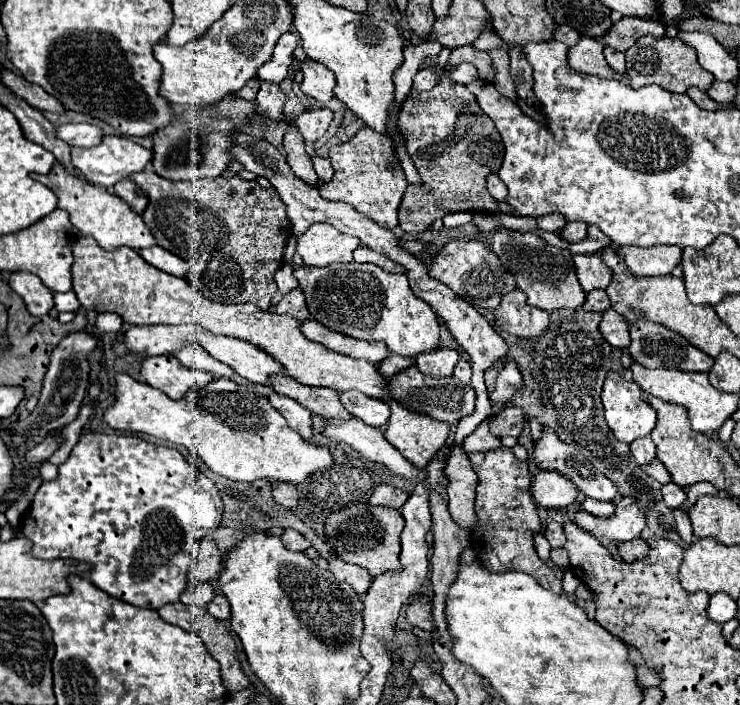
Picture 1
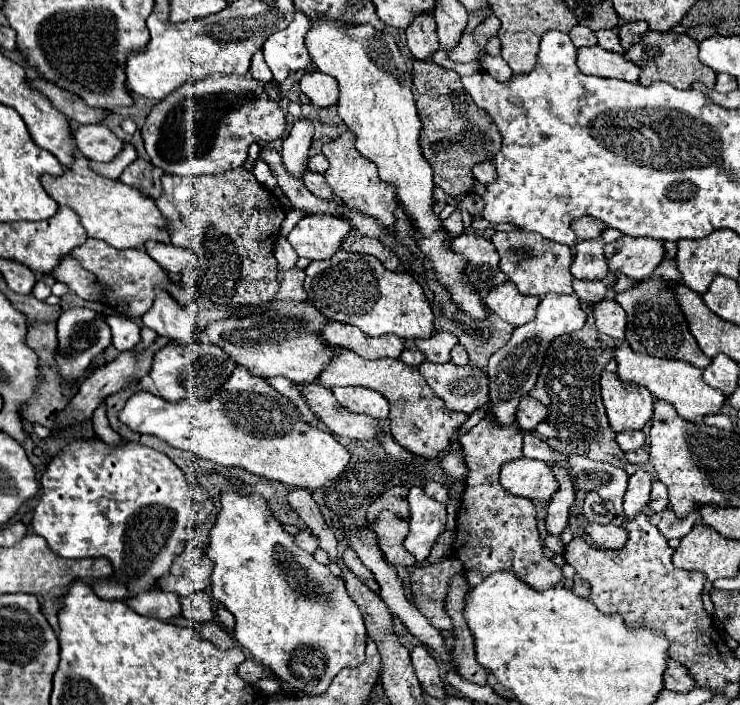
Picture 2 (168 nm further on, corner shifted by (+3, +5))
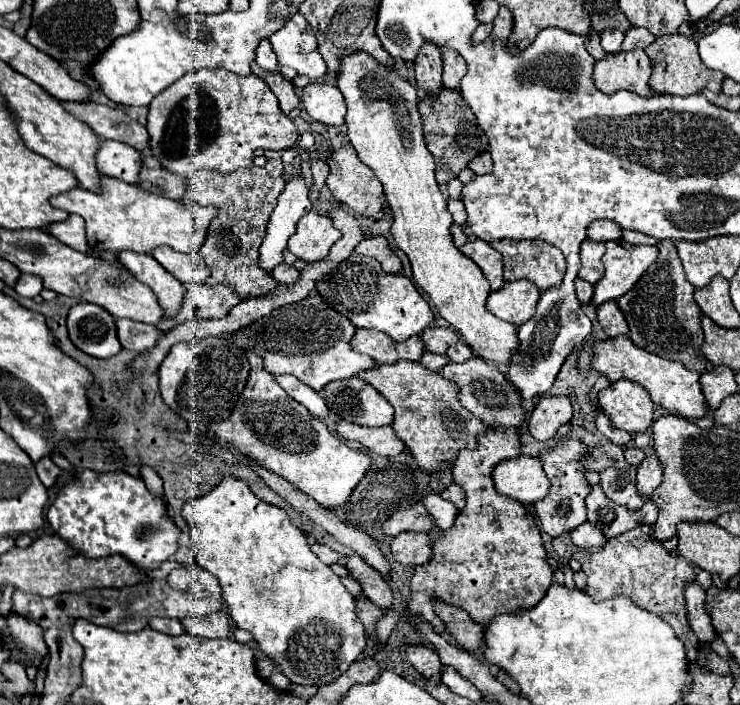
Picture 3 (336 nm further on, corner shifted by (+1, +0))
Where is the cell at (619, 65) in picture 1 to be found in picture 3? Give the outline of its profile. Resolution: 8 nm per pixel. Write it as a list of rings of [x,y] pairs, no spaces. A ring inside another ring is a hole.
[[[606,29],[600,33],[602,37],[602,49],[606,53],[618,53],[620,51],[620,45],[622,45],[622,39],[624,39],[624,33],[618,31],[618,29]]]

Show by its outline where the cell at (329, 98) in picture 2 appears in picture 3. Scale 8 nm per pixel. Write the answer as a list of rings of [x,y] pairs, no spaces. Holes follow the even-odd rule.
[[[310,83],[302,89],[306,113],[324,125],[344,125],[346,103],[336,85]]]

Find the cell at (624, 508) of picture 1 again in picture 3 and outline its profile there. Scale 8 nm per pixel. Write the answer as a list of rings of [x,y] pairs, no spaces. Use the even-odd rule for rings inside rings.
[[[654,453],[646,455],[646,459],[642,461],[642,465],[638,467],[638,481],[636,481],[636,489],[640,493],[640,497],[648,499],[650,493],[654,493],[654,489],[662,483],[662,467],[658,463],[658,457]]]

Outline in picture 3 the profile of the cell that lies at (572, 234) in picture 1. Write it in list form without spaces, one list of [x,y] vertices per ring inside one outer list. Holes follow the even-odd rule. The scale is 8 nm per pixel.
[[[592,221],[588,225],[588,239],[606,243],[606,241],[618,241],[622,237],[622,229],[614,221]]]

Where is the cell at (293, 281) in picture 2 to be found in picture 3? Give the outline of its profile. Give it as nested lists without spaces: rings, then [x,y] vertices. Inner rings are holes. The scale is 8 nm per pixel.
[[[282,263],[282,265],[274,267],[272,277],[274,277],[280,285],[288,285],[288,287],[292,287],[292,285],[298,281],[300,273],[296,271],[296,267],[290,267],[290,265],[284,265],[284,263]]]

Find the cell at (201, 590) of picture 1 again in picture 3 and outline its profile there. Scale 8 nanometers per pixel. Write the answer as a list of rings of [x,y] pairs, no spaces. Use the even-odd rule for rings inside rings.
[[[214,611],[210,615],[202,617],[186,617],[184,627],[188,633],[196,637],[206,637],[206,639],[222,639],[230,635],[230,621],[226,611]]]

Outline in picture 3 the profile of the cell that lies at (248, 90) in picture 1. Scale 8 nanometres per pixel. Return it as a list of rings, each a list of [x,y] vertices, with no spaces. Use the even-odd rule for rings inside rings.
[[[262,39],[260,45],[258,45],[258,49],[256,49],[256,63],[258,63],[262,69],[270,71],[270,73],[276,71],[278,63],[276,63],[276,55],[274,55],[272,45],[270,45],[268,39]]]

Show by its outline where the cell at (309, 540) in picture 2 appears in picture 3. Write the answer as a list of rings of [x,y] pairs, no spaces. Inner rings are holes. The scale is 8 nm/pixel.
[[[314,543],[314,545],[312,545],[312,553],[314,553],[314,555],[318,555],[318,559],[320,559],[322,563],[326,563],[326,565],[338,563],[338,561],[342,559],[342,557],[340,557],[336,551],[332,551],[330,547],[320,545],[320,543]]]

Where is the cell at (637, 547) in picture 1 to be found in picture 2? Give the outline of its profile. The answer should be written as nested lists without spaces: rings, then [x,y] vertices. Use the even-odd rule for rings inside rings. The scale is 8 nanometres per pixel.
[[[586,524],[584,526],[584,532],[586,536],[590,536],[600,548],[620,548],[626,544],[626,532],[624,528],[616,526],[616,524],[606,524],[606,526],[600,526],[600,524]]]

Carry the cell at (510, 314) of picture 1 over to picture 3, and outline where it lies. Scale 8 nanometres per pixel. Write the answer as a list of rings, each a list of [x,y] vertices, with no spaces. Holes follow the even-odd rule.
[[[514,281],[504,283],[502,289],[490,293],[486,309],[496,317],[520,327],[534,315],[538,299],[540,291],[530,281]]]

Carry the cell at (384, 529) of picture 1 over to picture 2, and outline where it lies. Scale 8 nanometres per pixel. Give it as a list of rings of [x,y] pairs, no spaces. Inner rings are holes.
[[[384,510],[384,512],[380,512],[378,520],[370,528],[378,534],[380,550],[384,552],[384,558],[388,560],[388,564],[392,564],[394,568],[416,564],[414,556],[404,548],[404,538],[410,532],[408,520],[402,520],[398,516],[394,516],[392,512]]]

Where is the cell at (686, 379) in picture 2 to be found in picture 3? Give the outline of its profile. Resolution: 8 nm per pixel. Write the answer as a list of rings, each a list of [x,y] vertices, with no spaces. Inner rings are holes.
[[[626,335],[596,343],[592,367],[596,371],[600,371],[604,377],[608,377],[608,381],[612,381],[612,383],[618,379],[628,379],[628,381],[642,385],[650,393],[650,397],[656,405],[668,409],[670,413],[682,415],[686,419],[700,419],[710,411],[706,397],[700,389],[700,381],[698,381],[700,375],[698,373],[688,371],[686,367],[682,367],[676,361],[660,359],[658,355],[646,353],[644,349],[634,347],[634,343],[630,343]]]

